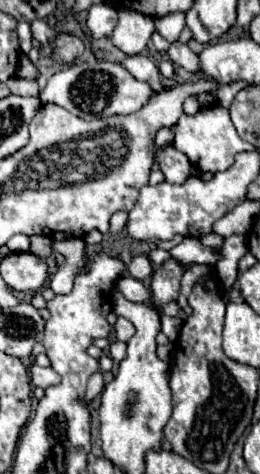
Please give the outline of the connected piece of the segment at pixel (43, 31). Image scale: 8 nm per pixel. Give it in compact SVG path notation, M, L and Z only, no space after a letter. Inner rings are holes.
M34 20L34 22L30 24L30 28L32 28L32 36L34 36L40 44L48 44L48 42L54 40L54 36L56 36L56 32L54 32L44 20Z

